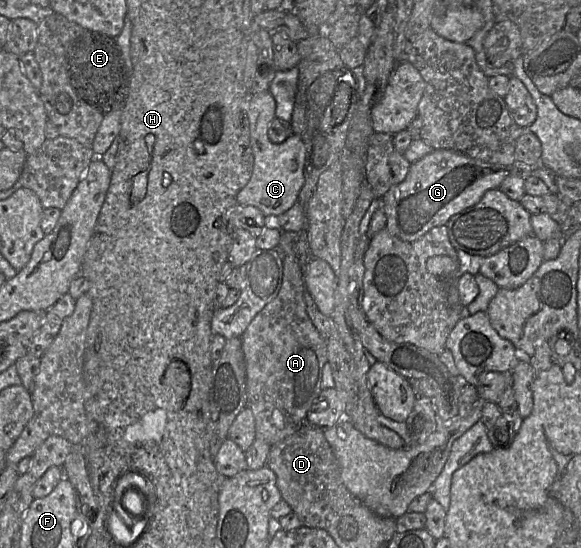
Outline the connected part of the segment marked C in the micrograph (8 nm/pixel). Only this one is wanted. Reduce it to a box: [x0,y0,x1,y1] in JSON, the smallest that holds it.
[236,91,306,218]

